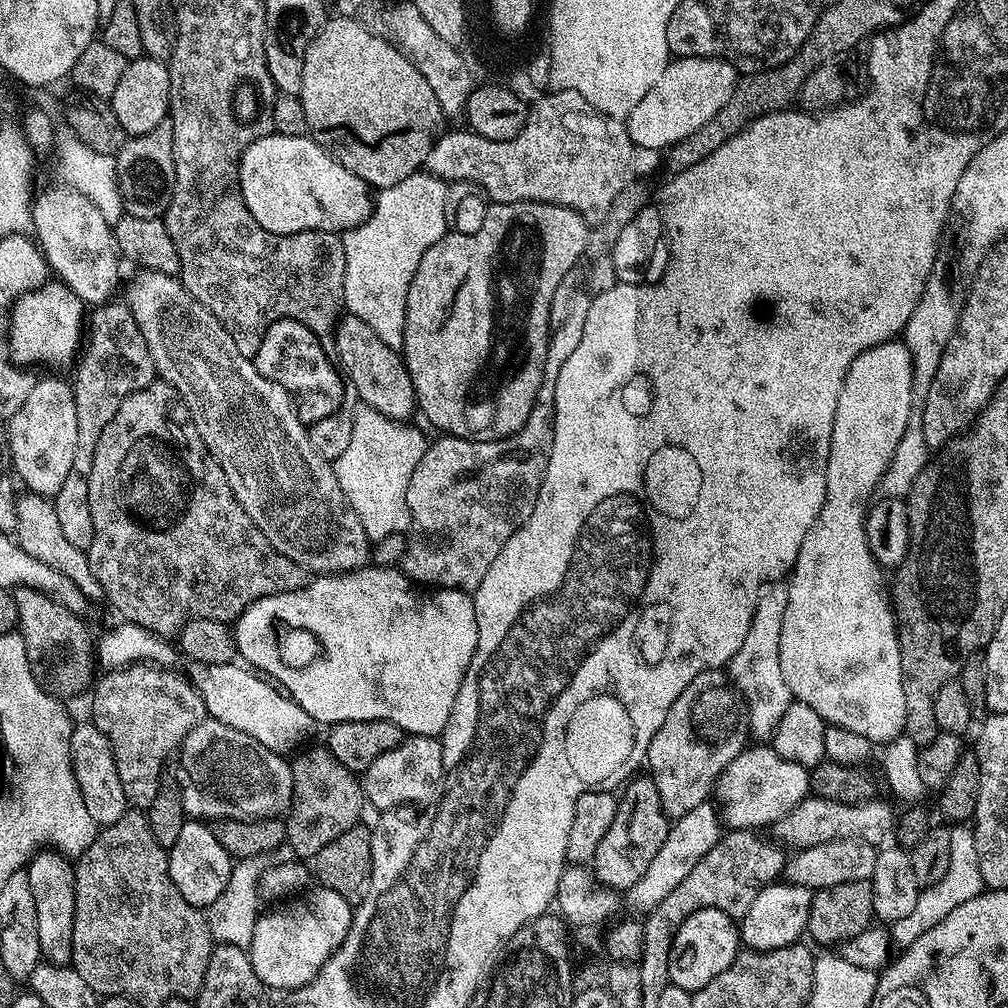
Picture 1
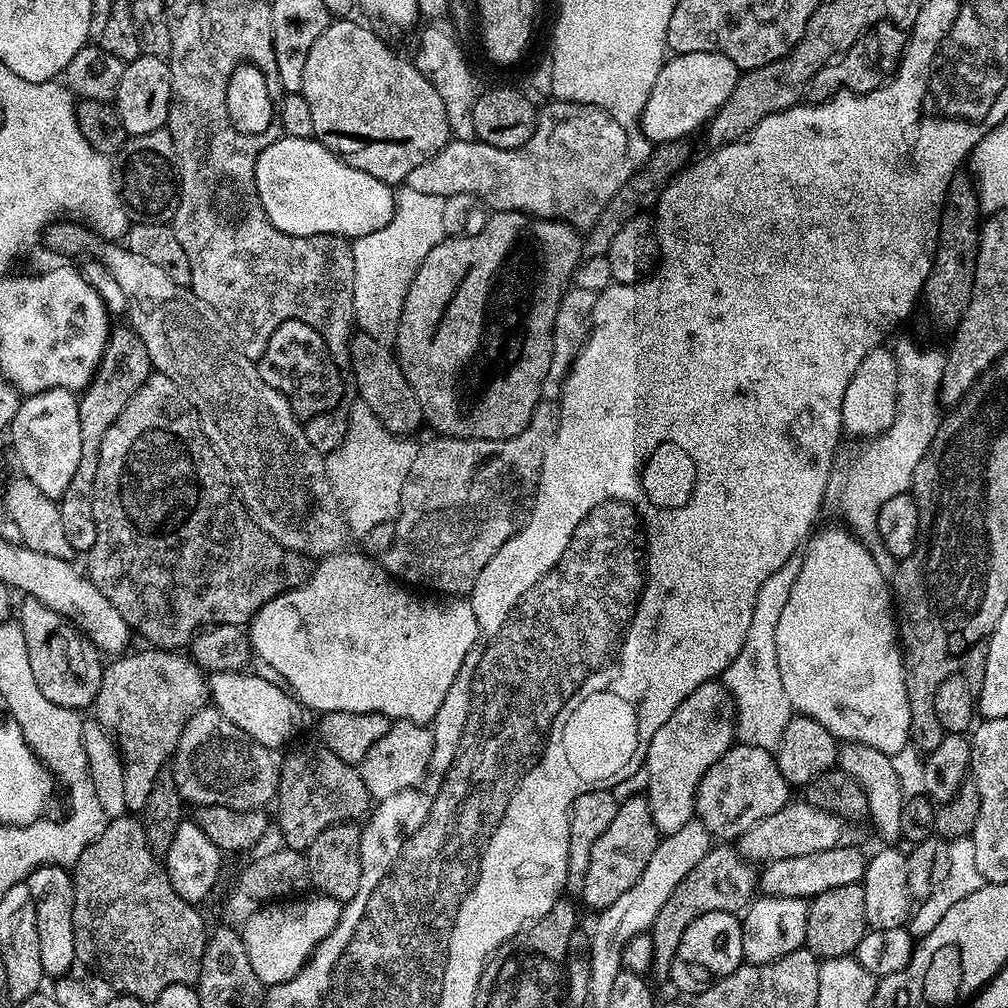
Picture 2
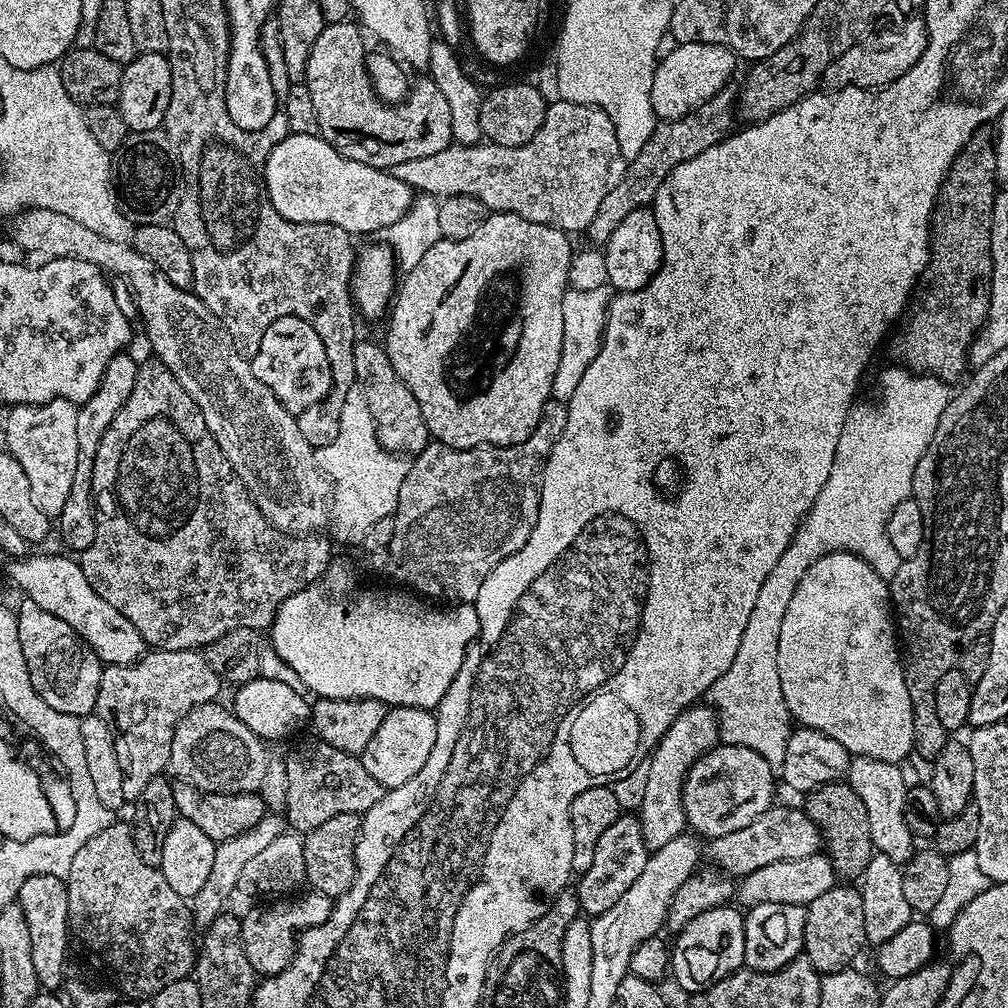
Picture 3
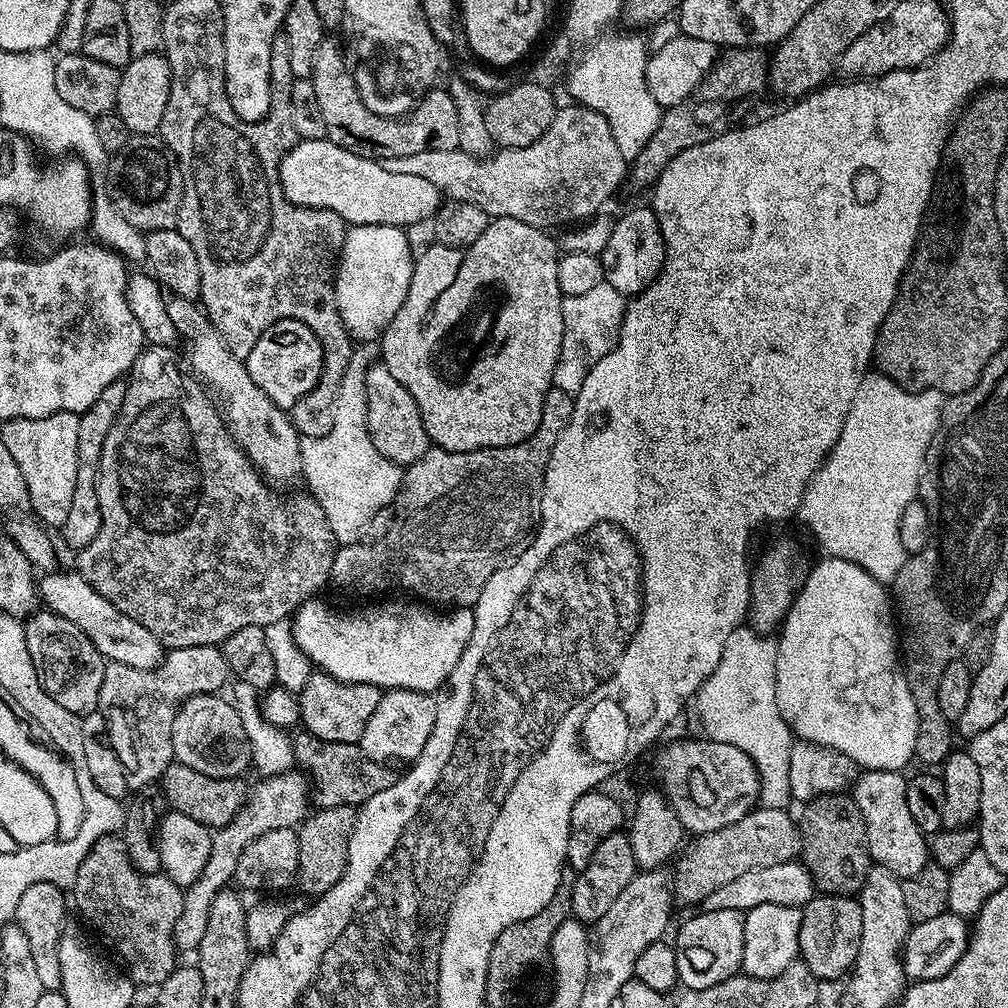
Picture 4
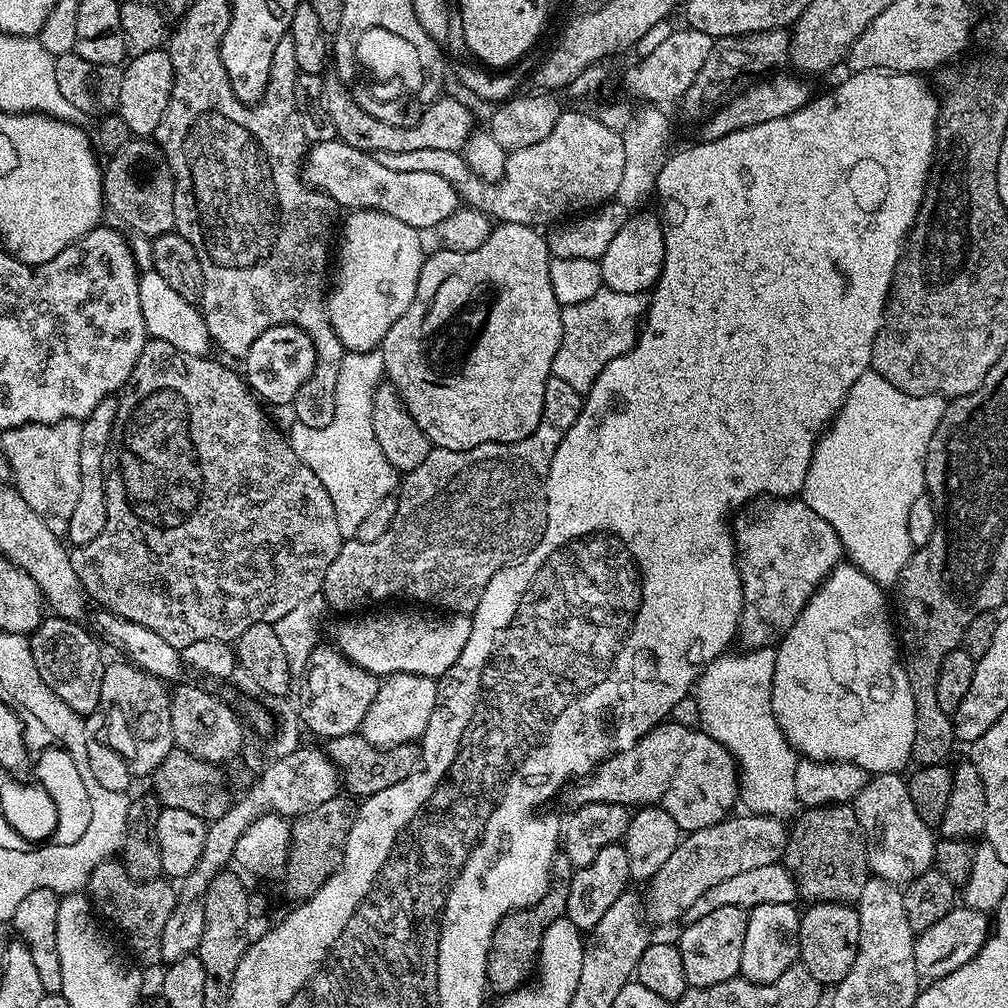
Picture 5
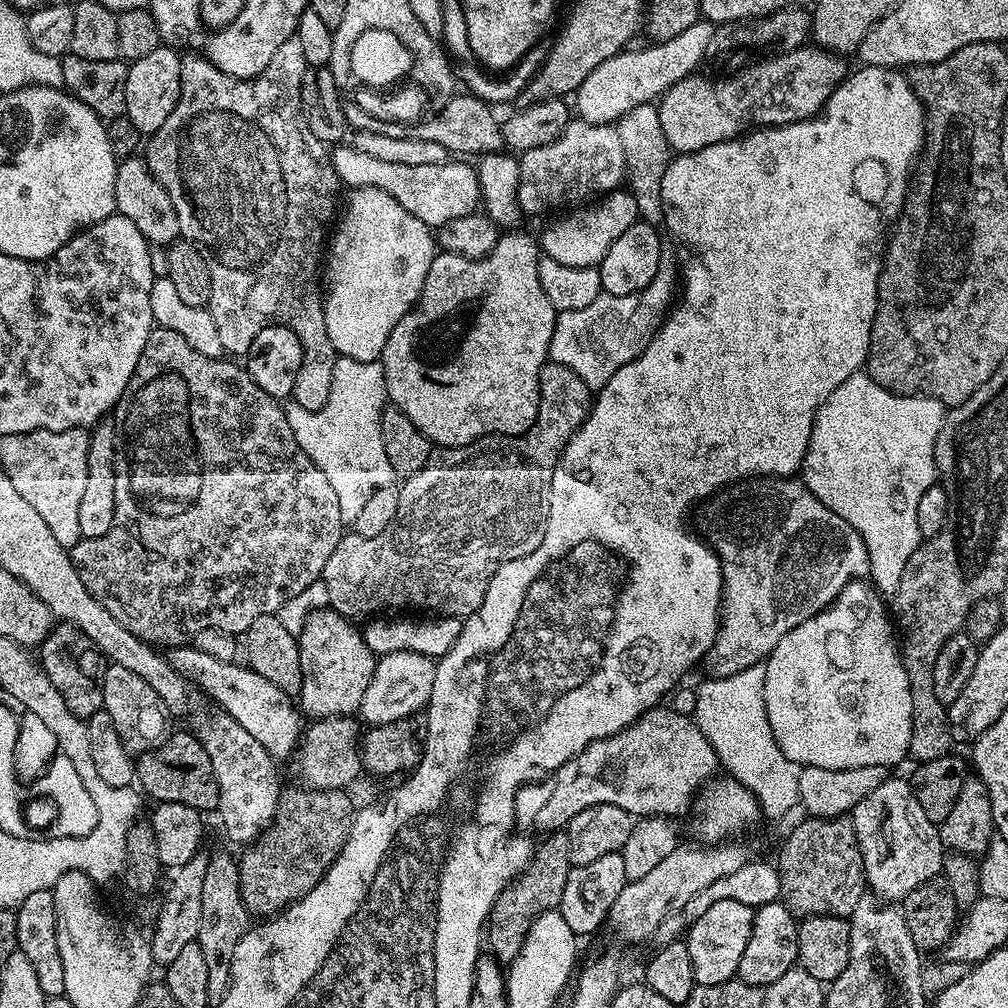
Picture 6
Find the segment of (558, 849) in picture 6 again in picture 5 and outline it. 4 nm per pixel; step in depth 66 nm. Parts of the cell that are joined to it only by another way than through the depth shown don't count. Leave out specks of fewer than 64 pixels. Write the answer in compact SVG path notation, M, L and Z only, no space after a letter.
M557 854L552 863L552 883L543 898L529 908L520 908L517 912L506 914L506 918L498 922L488 951L488 988L491 991L507 994L523 988L533 979L542 946L542 934L546 926L550 926L550 922L566 913L566 898L570 894L568 882L573 871L570 858Z

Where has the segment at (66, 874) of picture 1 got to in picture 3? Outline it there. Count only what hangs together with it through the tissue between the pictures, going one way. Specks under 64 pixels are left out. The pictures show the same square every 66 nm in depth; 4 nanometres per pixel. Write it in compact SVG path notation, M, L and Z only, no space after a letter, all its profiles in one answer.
M38 874L22 882L18 903L26 914L26 926L30 926L30 954L34 961L34 974L38 974L41 989L56 990L66 980L64 967L68 964L68 885L54 874Z

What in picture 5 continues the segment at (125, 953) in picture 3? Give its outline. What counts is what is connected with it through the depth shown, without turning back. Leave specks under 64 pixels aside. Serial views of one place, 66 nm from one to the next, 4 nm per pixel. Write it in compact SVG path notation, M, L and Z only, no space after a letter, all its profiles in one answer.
M105 858L97 863L96 869L88 877L86 892L93 909L128 939L129 946L142 959L156 962L160 960L162 932L166 930L166 922L176 905L177 889L167 883L171 884L164 878L135 881L130 878L119 859Z

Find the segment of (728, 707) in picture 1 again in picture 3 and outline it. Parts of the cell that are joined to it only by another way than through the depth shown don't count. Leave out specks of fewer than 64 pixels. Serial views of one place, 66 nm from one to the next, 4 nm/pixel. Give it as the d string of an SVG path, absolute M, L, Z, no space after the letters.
M700 702L680 712L663 738L656 743L646 764L648 773L644 776L644 793L640 796L640 809L638 809L642 838L649 850L666 846L666 842L685 835L682 790L684 779L688 777L688 767L699 756L716 747L719 740L720 723L716 721L716 713L707 703Z

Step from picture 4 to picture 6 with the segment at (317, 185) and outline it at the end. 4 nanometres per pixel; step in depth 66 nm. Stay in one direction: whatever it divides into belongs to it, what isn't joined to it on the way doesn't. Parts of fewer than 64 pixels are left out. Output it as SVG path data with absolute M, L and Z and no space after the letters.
M336 146L331 149L332 168L341 185L349 189L377 188L386 190L390 198L402 206L402 210L410 210L414 218L418 218L433 230L439 228L454 218L462 218L466 214L477 211L482 200L482 189L477 169L468 162L445 162L430 166L401 166L398 162L382 162L371 154L362 154L354 146Z

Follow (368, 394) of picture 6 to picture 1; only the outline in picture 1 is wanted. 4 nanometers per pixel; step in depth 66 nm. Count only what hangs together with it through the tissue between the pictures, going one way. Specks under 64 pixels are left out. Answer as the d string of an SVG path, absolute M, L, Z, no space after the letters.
M357 403L355 407L350 412L354 418L350 442L346 451L334 461L334 467L342 494L358 514L369 541L377 542L407 533L412 527L406 490L410 474L414 474L414 466L422 462L422 454L426 454L430 440L412 422L386 418L386 414L378 414L369 404Z

